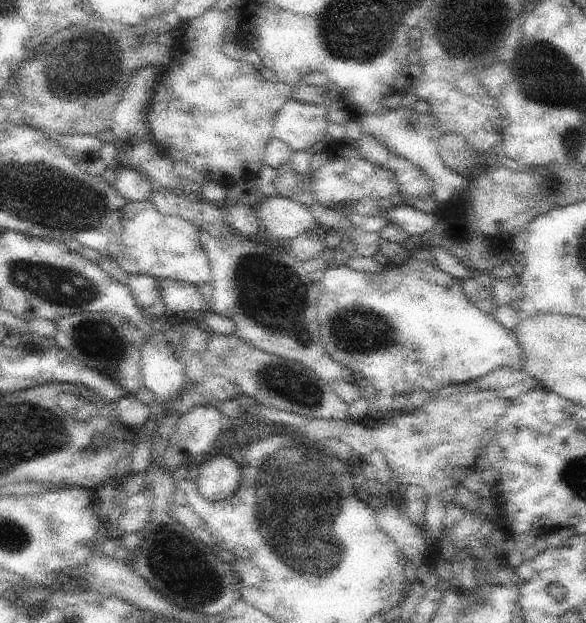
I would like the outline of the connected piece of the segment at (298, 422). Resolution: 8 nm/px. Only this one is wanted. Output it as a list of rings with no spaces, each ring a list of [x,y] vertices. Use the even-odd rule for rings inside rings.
[[[448,385],[446,388],[441,388],[437,393],[430,394],[428,402],[421,408],[417,408],[415,412],[407,414],[391,410],[387,417],[380,420],[379,426],[365,428],[365,426],[361,426],[359,422],[353,419],[343,421],[334,419],[329,421],[289,413],[285,410],[260,404],[257,400],[243,394],[239,394],[235,399],[240,402],[241,413],[247,412],[251,416],[255,416],[255,418],[259,416],[261,420],[265,420],[270,425],[279,424],[284,428],[291,428],[297,435],[301,435],[311,441],[315,440],[320,443],[328,439],[344,441],[353,449],[355,456],[359,456],[362,459],[367,459],[375,449],[381,452],[387,465],[392,470],[396,482],[395,487],[404,489],[409,485],[418,485],[425,490],[428,497],[425,526],[431,532],[431,536],[437,540],[438,544],[440,541],[449,538],[445,535],[445,528],[443,528],[447,504],[441,500],[441,494],[450,487],[456,488],[459,484],[462,484],[466,475],[472,469],[480,467],[480,462],[485,457],[486,447],[494,439],[495,426],[501,419],[501,416],[504,416],[505,410],[507,410],[510,404],[509,400],[489,390],[478,389],[461,393],[457,391],[455,385]]]

